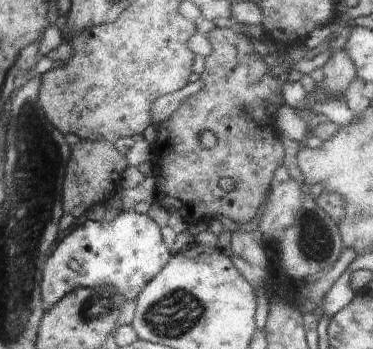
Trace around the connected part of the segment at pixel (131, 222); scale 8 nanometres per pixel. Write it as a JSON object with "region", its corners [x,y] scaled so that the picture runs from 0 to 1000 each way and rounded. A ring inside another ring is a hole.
{"region":[[[359,602],[330,605],[303,630],[239,630],[198,648],[198,665],[166,682],[139,734],[123,745],[110,808],[118,883],[131,885],[193,828],[220,819],[311,831],[314,848],[332,862],[367,854],[386,819],[456,745],[429,656],[394,613]]]}

